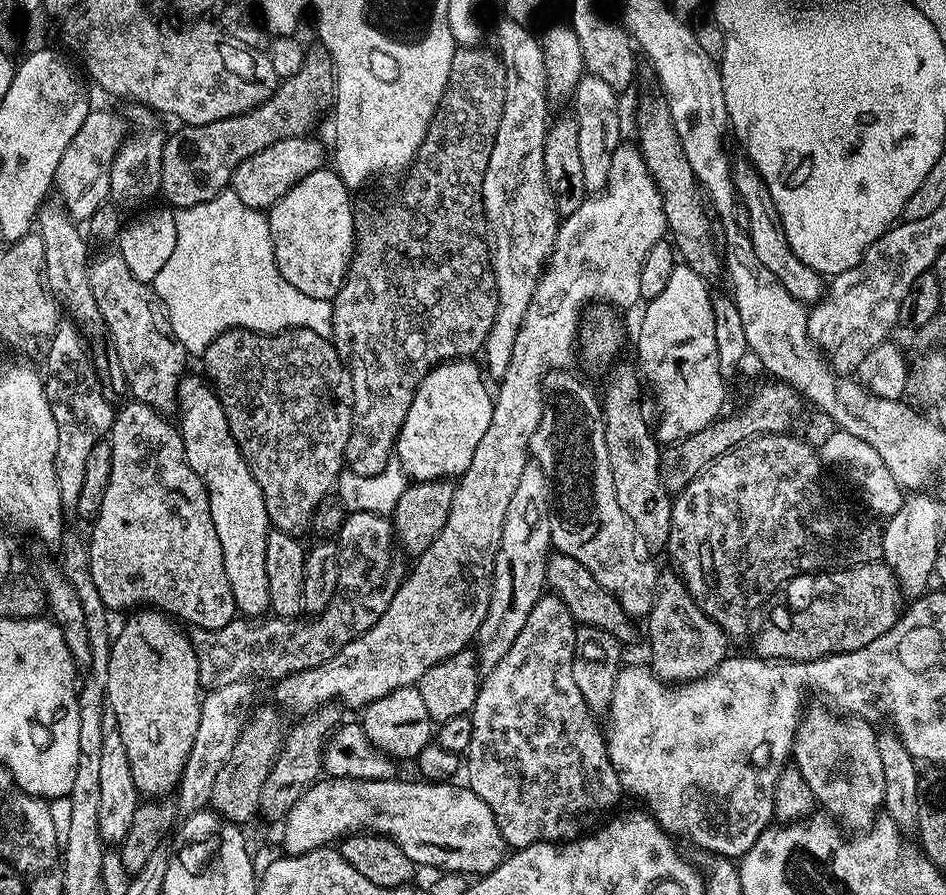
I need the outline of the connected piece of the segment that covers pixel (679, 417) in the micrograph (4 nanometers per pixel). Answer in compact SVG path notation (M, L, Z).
M677 263L666 282L666 290L658 294L658 298L647 301L643 305L644 317L640 320L640 341L636 344L636 352L640 355L638 368L648 379L652 392L656 395L656 404L660 407L660 421L656 424L656 436L661 445L675 444L682 438L690 438L690 434L698 434L706 426L710 426L721 415L720 407L724 404L724 388L726 381L718 370L718 342L714 342L714 310L712 309L713 293L708 292L709 285L690 266Z

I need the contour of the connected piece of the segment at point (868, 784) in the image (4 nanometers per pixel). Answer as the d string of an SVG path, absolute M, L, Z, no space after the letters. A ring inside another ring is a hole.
M827 707L811 708L803 713L800 726L796 729L796 742L792 748L794 766L802 778L806 778L806 786L810 786L819 807L827 815L839 821L845 829L853 828L853 833L863 833L876 823L884 807L886 778L882 778L882 757L878 755L876 745L878 734L872 730L873 725L861 717L837 714Z

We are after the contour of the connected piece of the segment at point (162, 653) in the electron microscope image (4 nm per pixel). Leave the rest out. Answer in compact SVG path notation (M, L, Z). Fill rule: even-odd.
M136 610L132 616L120 628L120 633L115 633L111 641L110 666L108 667L108 677L106 678L106 701L107 711L114 719L114 727L118 734L122 734L122 742L126 746L126 758L130 758L130 774L134 774L134 786L141 797L144 798L164 798L177 791L177 784L180 775L183 774L183 767L186 766L190 750L194 744L194 736L197 733L199 712L202 699L202 689L200 687L200 675L198 674L198 658L194 654L194 646L188 641L188 632L175 619L169 618L159 610Z

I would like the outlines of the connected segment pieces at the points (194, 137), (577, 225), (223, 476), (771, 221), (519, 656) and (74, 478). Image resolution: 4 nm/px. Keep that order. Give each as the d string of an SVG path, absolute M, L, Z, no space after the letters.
M322 46L315 47L305 51L302 70L289 80L280 80L276 93L266 102L230 118L205 124L185 124L165 139L160 190L163 199L168 199L167 203L173 209L198 206L225 191L232 183L232 172L246 158L258 154L266 146L274 146L274 142L305 135L316 115L333 107L336 69L332 55Z
M621 143L614 150L614 158L610 162L610 178L603 191L589 195L582 202L582 206L574 210L574 214L563 217L560 221L554 250L544 266L540 281L536 284L534 298L530 298L530 306L526 306L526 318L522 318L518 338L514 340L514 354L510 356L510 366L506 368L503 379L498 382L497 388L500 389L495 389L490 426L482 437L482 442L478 442L478 450L474 450L470 466L459 477L454 506L450 506L450 518L446 518L446 526L442 526L438 538L430 542L427 550L415 557L413 564L416 565L413 568L411 565L390 606L386 606L386 614L382 614L382 618L378 618L378 622L374 622L374 626L370 626L366 634L342 646L342 650L338 650L334 658L330 658L330 662L322 662L322 666L314 666L304 672L295 672L275 685L276 696L285 709L288 707L292 712L307 714L323 704L339 702L341 705L349 704L356 710L362 710L370 702L394 690L419 684L422 674L426 674L430 666L438 666L438 662L450 658L450 654L469 647L475 641L476 632L482 626L486 610L490 606L492 571L500 549L506 510L510 506L510 498L514 498L518 481L522 479L522 470L530 462L534 430L538 430L538 422L542 422L544 378L553 370L564 370L571 365L568 363L572 360L572 351L575 348L577 351L578 348L576 331L580 328L580 311L584 304L591 300L608 299L612 304L621 304L628 308L631 304L641 303L642 262L646 262L650 246L665 239L667 231L662 194L644 161L643 152L635 143Z
M185 375L178 386L179 416L178 427L186 462L190 462L190 470L198 474L198 478L204 483L204 489L208 491L210 518L214 518L214 530L218 534L218 542L222 542L226 582L230 582L230 594L234 594L237 613L244 618L263 617L270 609L270 582L266 579L266 538L270 525L262 490L258 482L254 482L254 474L250 474L250 466L238 450L238 442L234 442L234 434L230 434L230 422L226 422L226 410L222 410L222 402L216 396L216 389L203 375Z
M740 158L740 161L735 161L732 164L732 185L736 188L743 211L744 208L748 211L746 231L748 237L754 242L754 254L758 254L758 258L766 266L766 270L770 270L770 274L774 274L774 278L778 278L778 282L782 282L782 286L786 286L786 290L790 290L794 299L808 306L815 304L826 291L825 277L810 266L806 266L802 262L802 258L798 258L798 254L794 254L790 242L786 238L786 230L782 226L778 210L774 206L774 198L770 198L770 190L766 186L766 182L758 174L755 166L748 163L747 159Z
M555 594L541 596L534 606L534 610L530 610L530 618L526 618L526 626L522 626L518 638L514 638L514 646L510 646L510 650L506 650L506 655L483 673L478 698L470 713L472 737L466 753L466 772L468 768L466 784L474 794L478 794L478 798L482 798L482 802L486 802L486 806L490 806L497 822L500 823L504 843L512 850L525 848L531 844L559 844L577 839L585 830L595 829L613 811L611 808L619 802L620 796L622 797L618 774L608 757L608 741L605 733L602 731L601 725L600 728L596 725L597 717L586 706L586 700L582 698L582 694L578 694L578 686L574 686L577 627L577 621L572 619L570 610L566 606L566 602L562 602L562 598L558 598Z
M61 319L47 344L48 376L46 372L44 393L50 402L54 423L58 426L58 451L54 454L54 474L58 478L60 504L65 513L72 514L78 506L78 494L82 492L88 456L94 451L94 446L98 446L98 442L112 431L114 404L108 399L104 385L100 383L100 375L92 361L92 349L80 327L73 324L71 319Z

